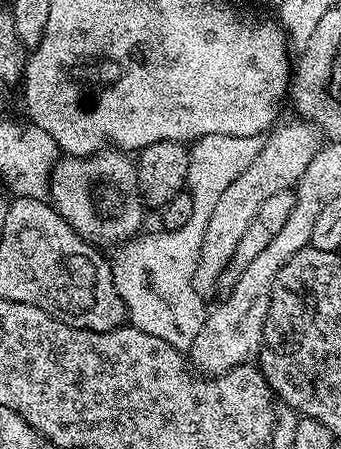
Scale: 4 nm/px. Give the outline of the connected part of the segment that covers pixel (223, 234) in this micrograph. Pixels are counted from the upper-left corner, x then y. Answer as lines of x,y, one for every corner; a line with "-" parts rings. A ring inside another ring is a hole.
295,121
285,126
277,125
267,135
264,147
254,162
226,188
218,204
214,204
214,213
206,224
206,236
202,236
202,252
198,252
198,264
194,268
194,292
198,292
201,298
208,300
211,294
217,293
216,282
230,264
234,248
238,248
238,240
242,240
246,228
250,228
250,220
254,220
260,205
278,192
291,191
302,172
310,168
310,160
314,160
319,152
322,145
320,131
311,122

